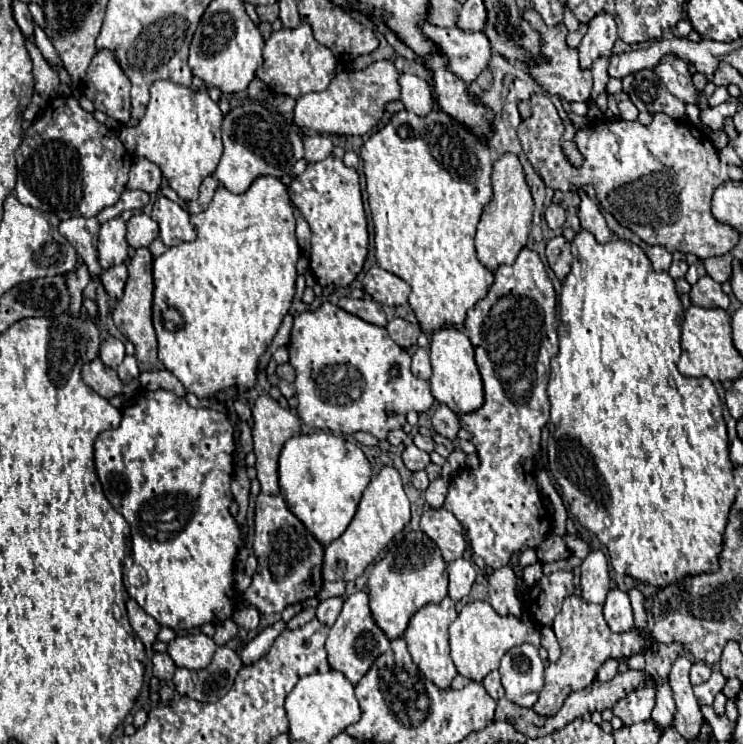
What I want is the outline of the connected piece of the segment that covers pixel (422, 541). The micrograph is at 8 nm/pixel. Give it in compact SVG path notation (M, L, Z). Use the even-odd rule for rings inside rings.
M410 531L404 539L390 547L386 557L378 561L368 575L368 599L374 623L386 637L398 639L404 635L410 617L426 603L440 603L448 595L448 571L440 549L422 531Z

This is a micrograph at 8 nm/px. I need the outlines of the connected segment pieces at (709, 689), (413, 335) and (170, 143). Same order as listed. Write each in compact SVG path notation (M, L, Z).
M714 671L712 677L710 677L706 683L696 685L696 687L694 687L694 695L696 695L696 699L698 699L698 705L712 705L714 695L716 695L718 691L722 691L724 683L726 683L724 675L722 675L720 671Z
M392 319L386 325L386 331L390 333L390 337L404 349L417 343L420 327L416 324L408 322L406 319Z
M156 81L150 87L150 103L146 107L146 115L140 119L136 127L124 127L124 133L120 133L120 139L124 147L130 151L130 155L146 157L152 163L156 163L162 171L162 177L168 179L168 185L178 193L182 201L194 201L198 199L198 189L204 177L212 175L218 167L218 161L222 157L222 111L218 103L214 103L208 97L206 85L200 91L194 91L190 87L182 87L170 81Z

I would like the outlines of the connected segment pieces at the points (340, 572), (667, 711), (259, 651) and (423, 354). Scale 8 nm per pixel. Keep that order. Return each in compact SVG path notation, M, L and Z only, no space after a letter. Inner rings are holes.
M384 467L366 487L354 519L348 529L334 539L324 551L324 581L354 581L376 559L376 555L388 545L388 541L404 529L410 521L410 503L404 493L400 475L394 467Z
M660 677L658 693L656 693L656 707L652 711L652 719L658 723L658 727L670 727L674 711L676 711L676 705L674 705L670 683L666 677Z
M274 623L274 625L270 625L270 627L266 627L260 635L256 635L246 647L244 647L244 651L240 653L240 657L242 657L242 663L244 665L252 665L252 663L256 663L270 647L272 647L272 643L274 643L274 639L280 635L280 631L286 627L286 623Z
M418 349L414 353L414 357L412 357L412 373L418 379L430 379L432 369L430 369L430 357L428 357L426 349Z

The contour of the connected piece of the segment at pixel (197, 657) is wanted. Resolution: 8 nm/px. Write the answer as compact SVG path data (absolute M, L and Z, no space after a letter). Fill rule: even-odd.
M204 633L176 637L168 643L168 655L174 659L178 667L184 669L204 669L216 651L216 643Z

